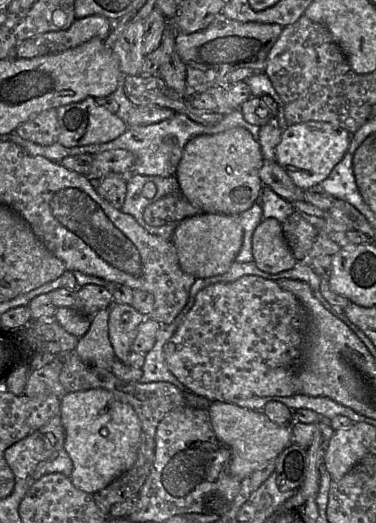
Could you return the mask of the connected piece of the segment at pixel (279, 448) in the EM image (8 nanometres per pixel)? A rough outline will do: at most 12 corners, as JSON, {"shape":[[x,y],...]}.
{"shape":[[213,402],[217,439],[240,481],[294,444],[262,411]]}

